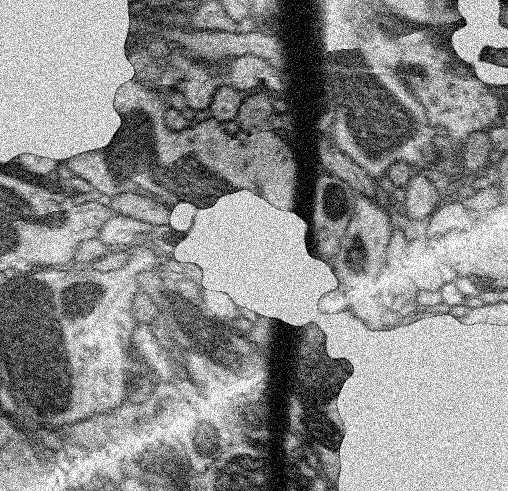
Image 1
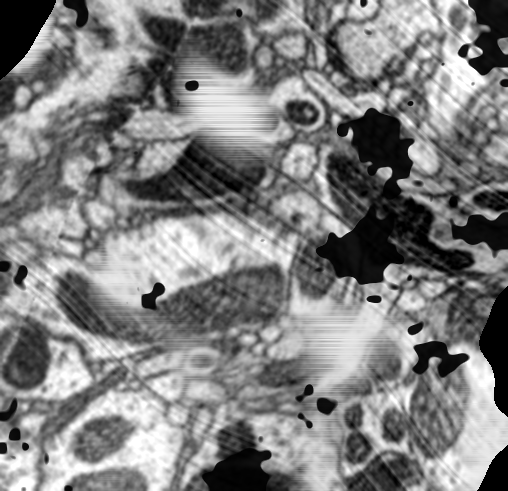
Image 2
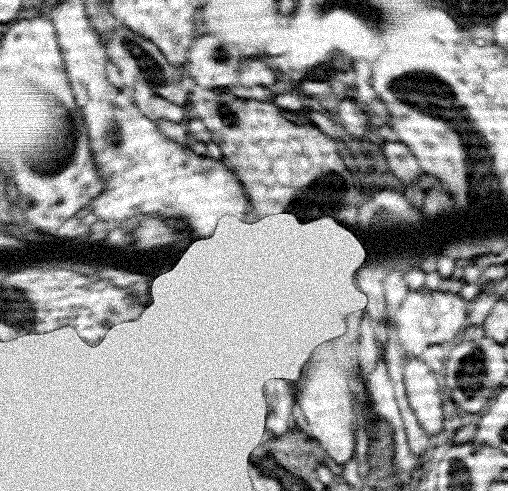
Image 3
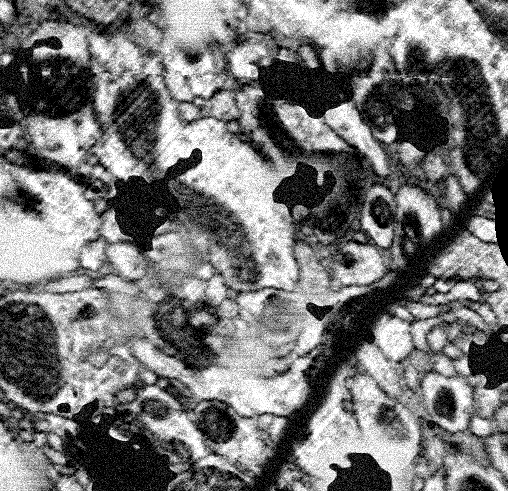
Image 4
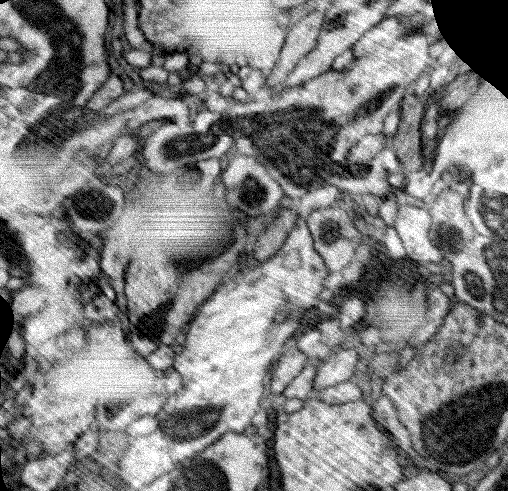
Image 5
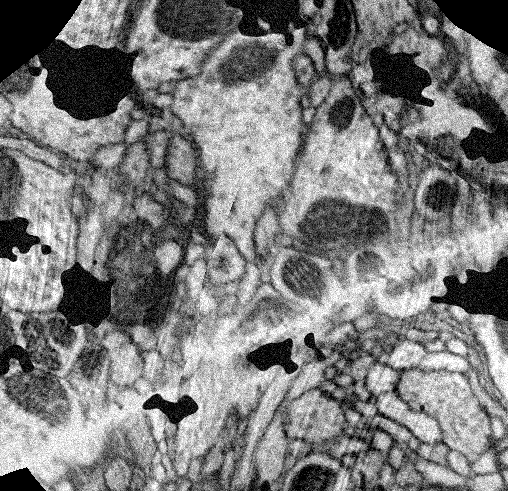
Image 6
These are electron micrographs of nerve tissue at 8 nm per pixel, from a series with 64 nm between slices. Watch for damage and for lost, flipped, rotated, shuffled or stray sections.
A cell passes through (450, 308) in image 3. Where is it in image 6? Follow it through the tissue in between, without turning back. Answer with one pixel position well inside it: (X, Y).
(311, 415)

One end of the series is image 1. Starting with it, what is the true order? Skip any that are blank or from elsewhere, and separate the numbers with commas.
1, 2, 4, 5, 6, 3

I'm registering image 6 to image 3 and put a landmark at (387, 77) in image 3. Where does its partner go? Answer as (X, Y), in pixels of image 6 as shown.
(484, 177)

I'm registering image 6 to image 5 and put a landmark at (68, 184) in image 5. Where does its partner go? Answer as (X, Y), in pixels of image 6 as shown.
(473, 202)

